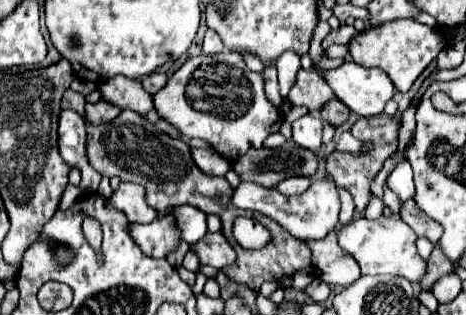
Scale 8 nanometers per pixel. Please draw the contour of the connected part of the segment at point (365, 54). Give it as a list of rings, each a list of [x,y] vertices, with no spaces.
[[[397,19],[383,23],[375,29],[367,29],[365,33],[357,33],[349,43],[349,53],[355,63],[361,67],[379,67],[393,81],[395,89],[407,93],[415,79],[425,71],[425,67],[439,55],[445,47],[445,37],[419,21],[413,19]]]

